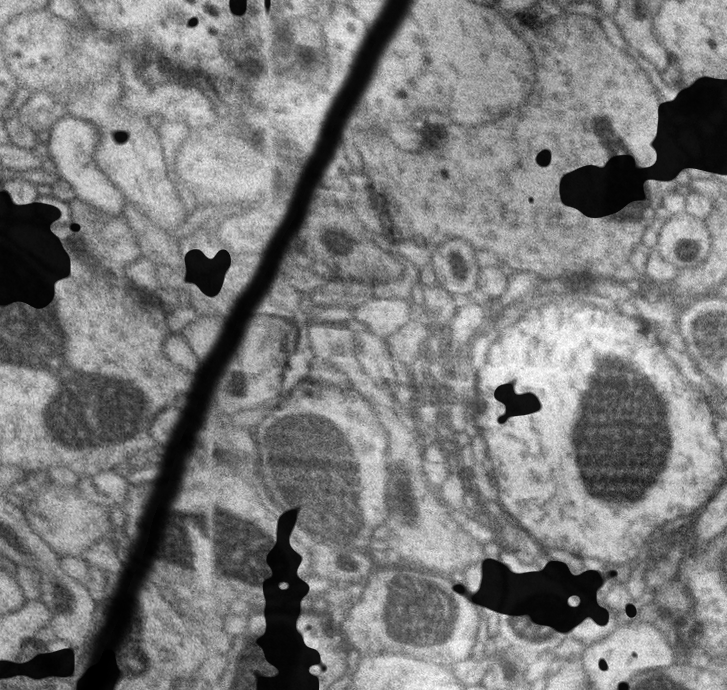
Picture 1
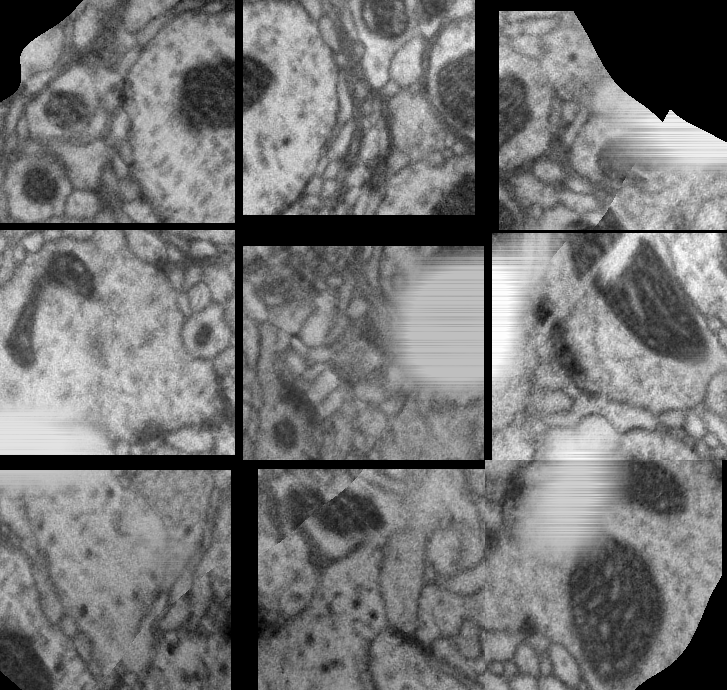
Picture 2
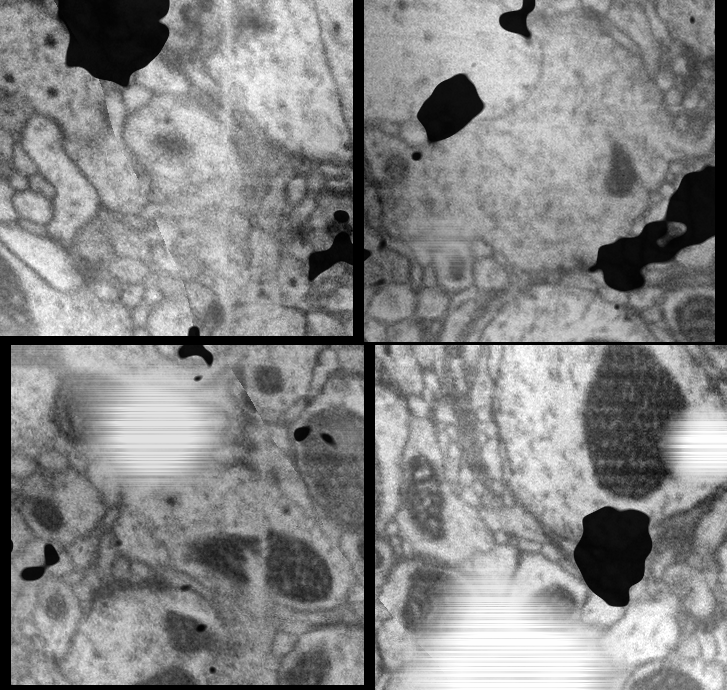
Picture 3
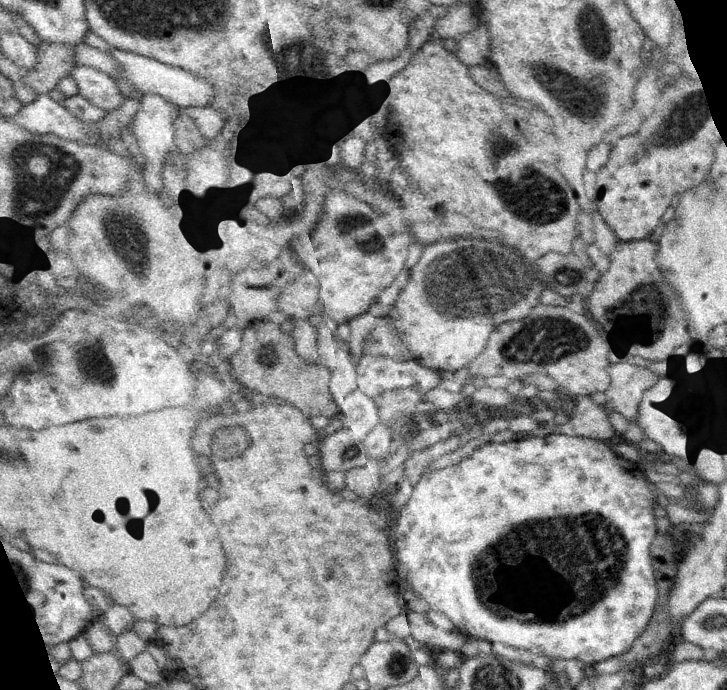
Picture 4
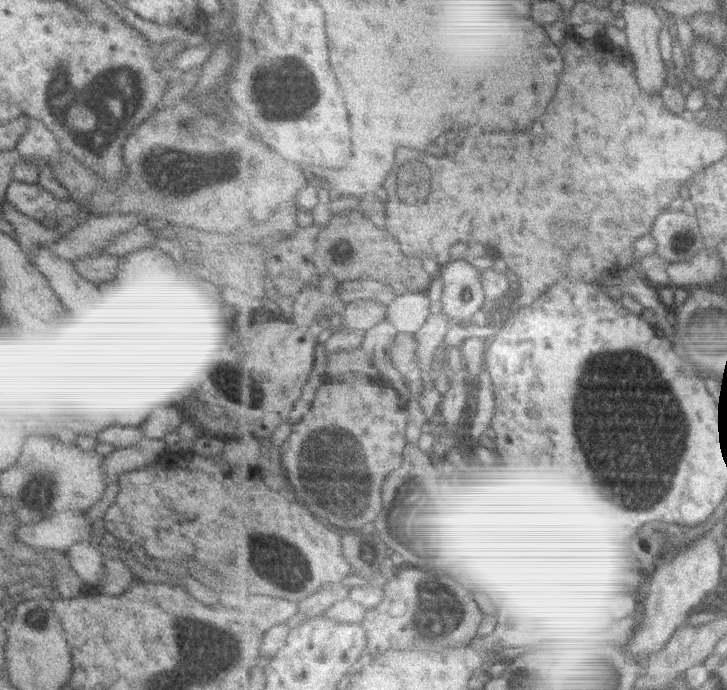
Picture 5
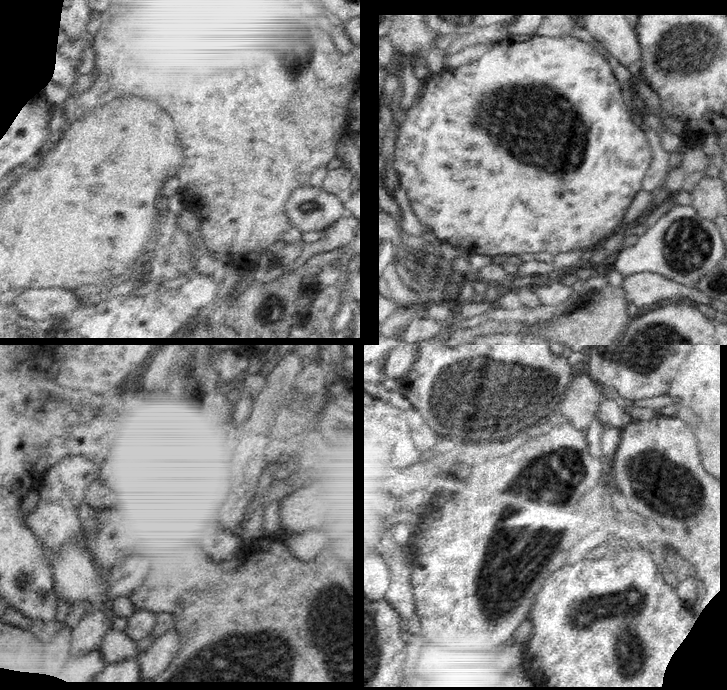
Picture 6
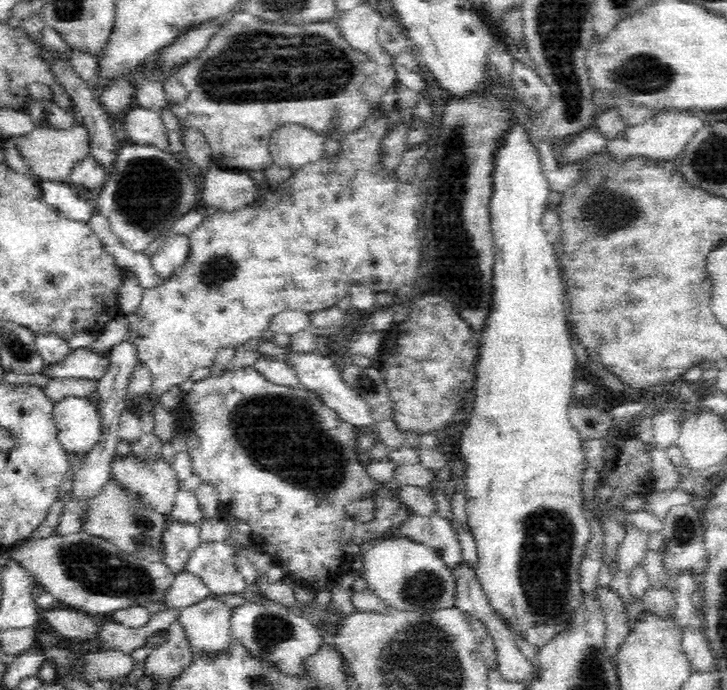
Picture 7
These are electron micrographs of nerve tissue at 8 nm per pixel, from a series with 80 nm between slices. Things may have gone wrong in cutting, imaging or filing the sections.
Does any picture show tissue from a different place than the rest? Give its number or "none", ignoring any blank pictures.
7

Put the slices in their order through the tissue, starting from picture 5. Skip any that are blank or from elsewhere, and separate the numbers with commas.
5, 4, 3, 1, 6, 2

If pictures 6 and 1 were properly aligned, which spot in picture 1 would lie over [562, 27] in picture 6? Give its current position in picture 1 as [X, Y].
[725, 445]

